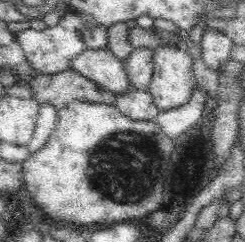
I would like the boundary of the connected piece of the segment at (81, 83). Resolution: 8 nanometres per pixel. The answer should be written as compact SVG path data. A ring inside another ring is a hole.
M71 69L54 74L39 74L27 82L33 88L33 99L38 104L51 104L57 110L64 109L73 99L109 105L114 105L116 101L111 92Z

